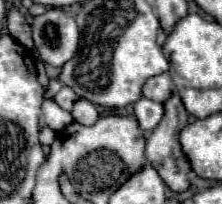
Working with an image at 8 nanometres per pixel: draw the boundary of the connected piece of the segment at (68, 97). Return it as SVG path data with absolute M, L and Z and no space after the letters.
M63 85L61 87L61 91L55 95L55 101L63 107L63 109L67 109L67 111L71 111L71 107L73 107L73 103L77 101L77 95L75 95L75 91L71 89L71 87L67 87L67 85Z

